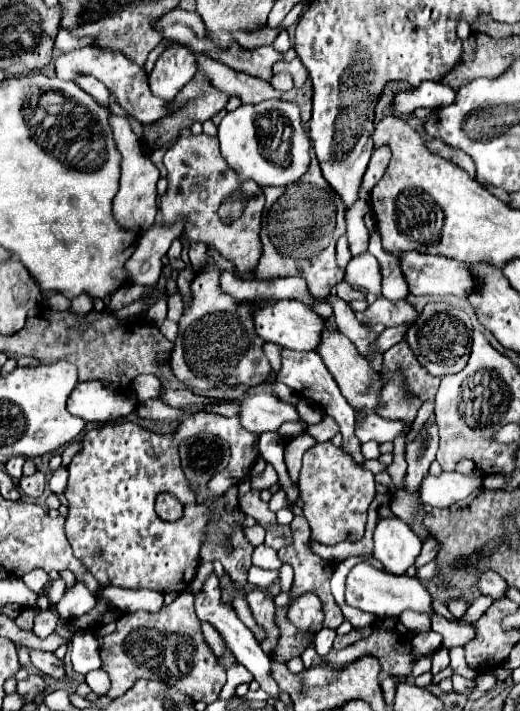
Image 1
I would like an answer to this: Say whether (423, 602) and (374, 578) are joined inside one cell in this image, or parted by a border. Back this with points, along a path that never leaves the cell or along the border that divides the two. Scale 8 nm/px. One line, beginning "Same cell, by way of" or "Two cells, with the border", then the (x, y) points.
Same cell, by way of (400, 588)

